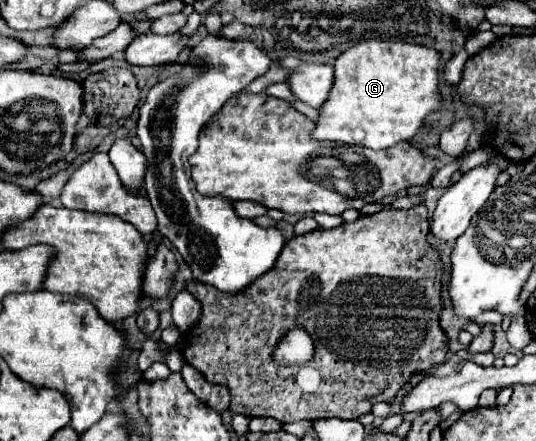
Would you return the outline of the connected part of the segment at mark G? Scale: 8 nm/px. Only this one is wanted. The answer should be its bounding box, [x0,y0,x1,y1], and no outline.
[313,40,443,150]

